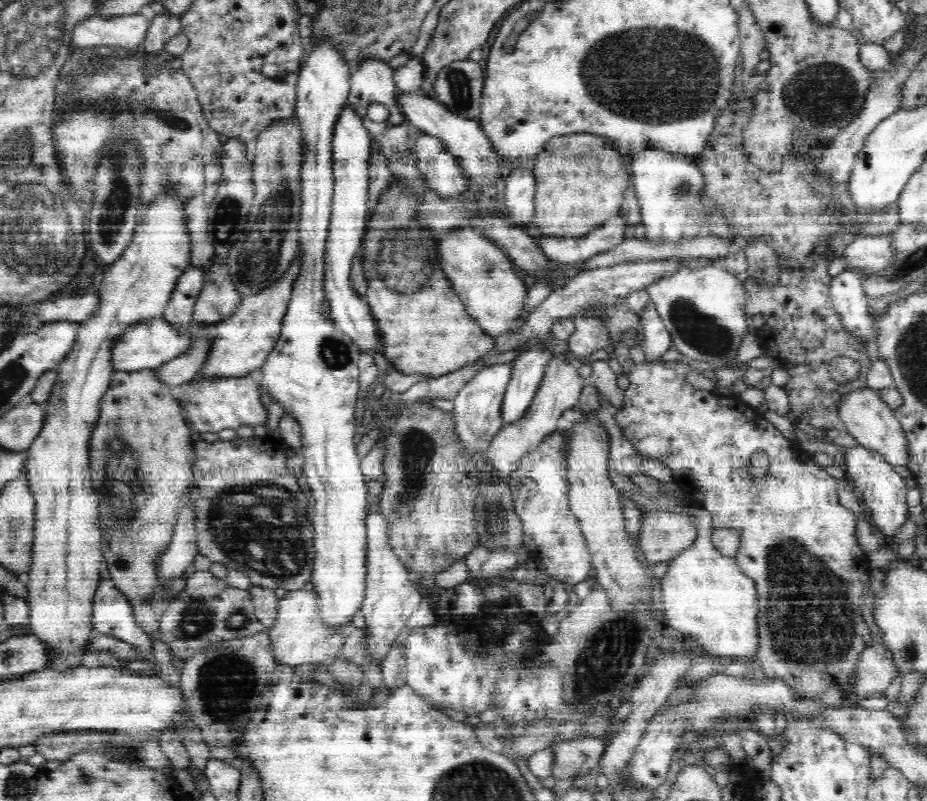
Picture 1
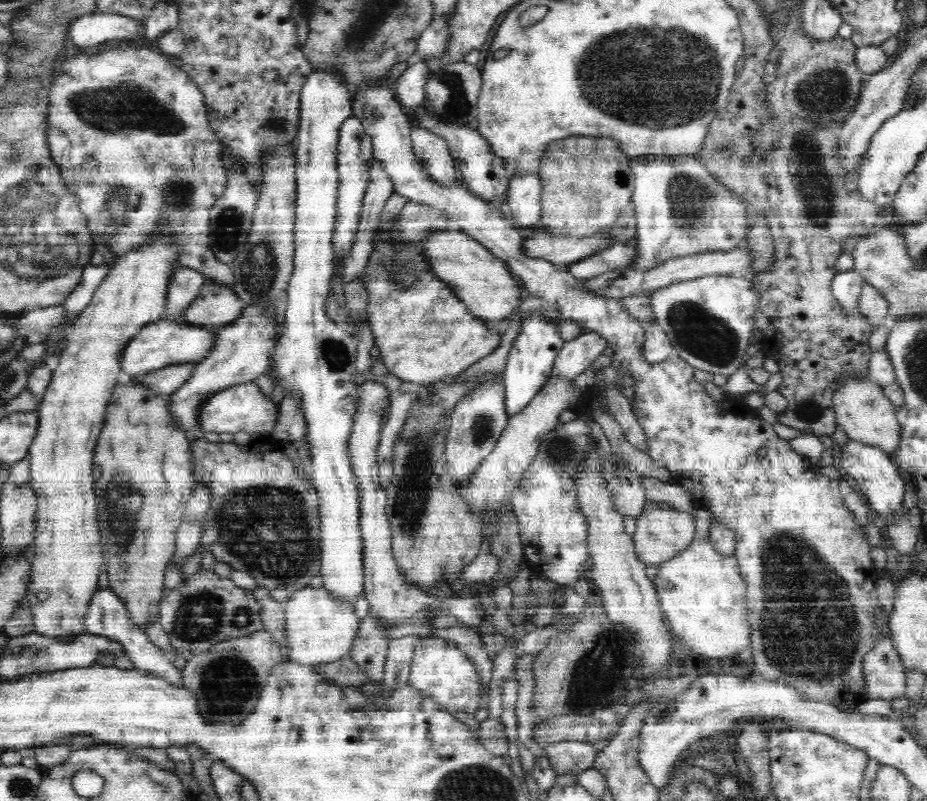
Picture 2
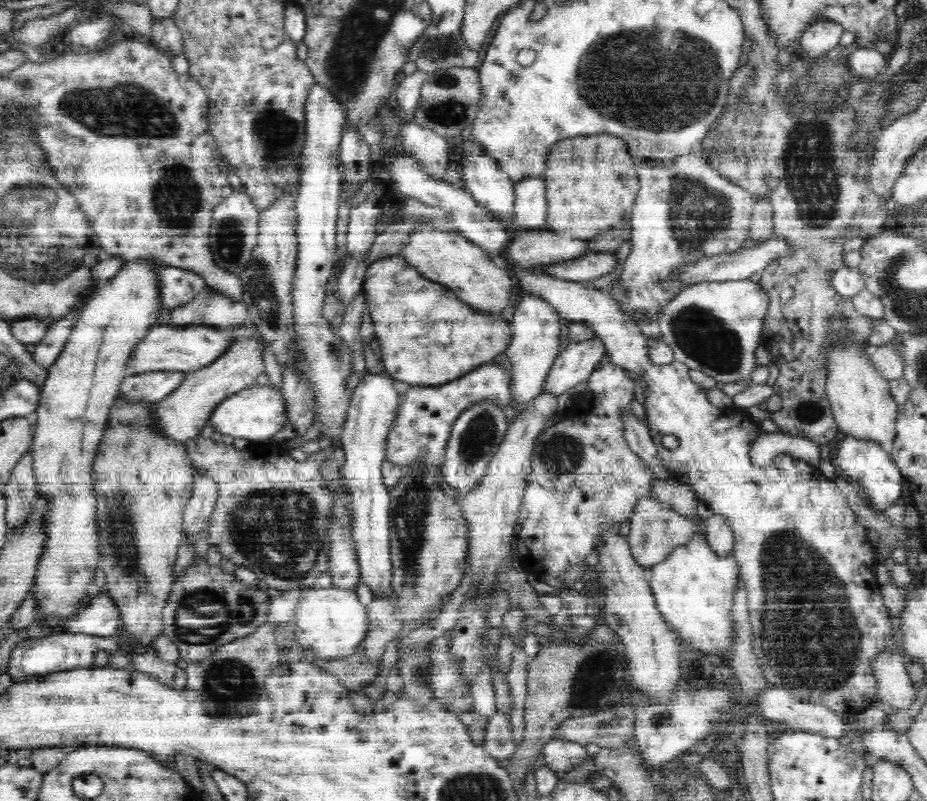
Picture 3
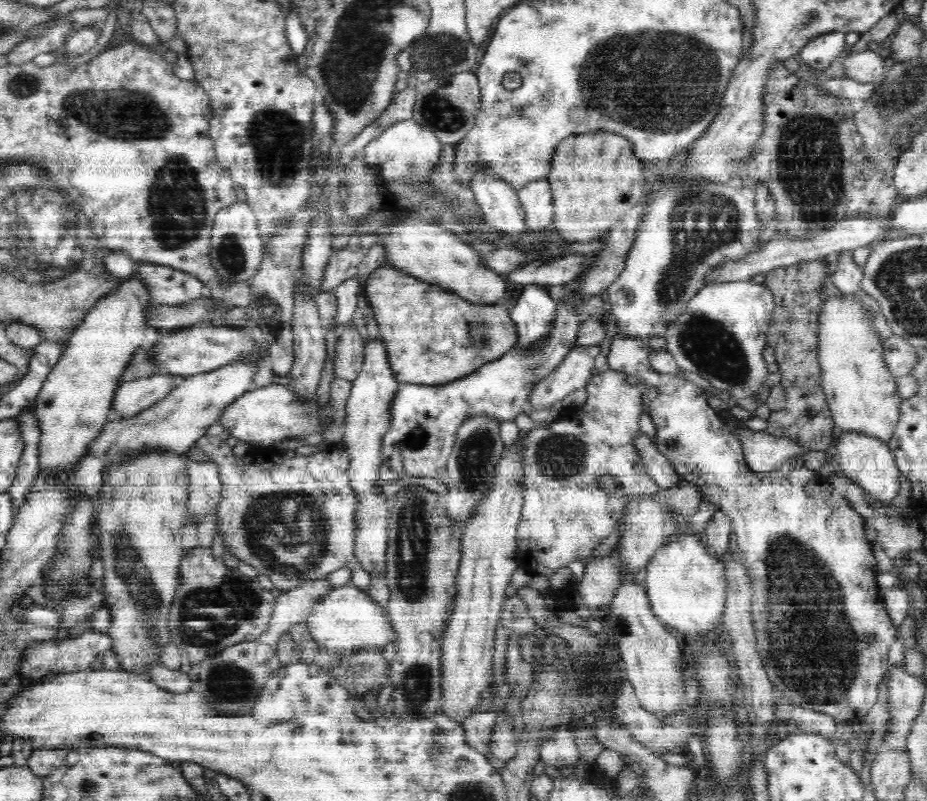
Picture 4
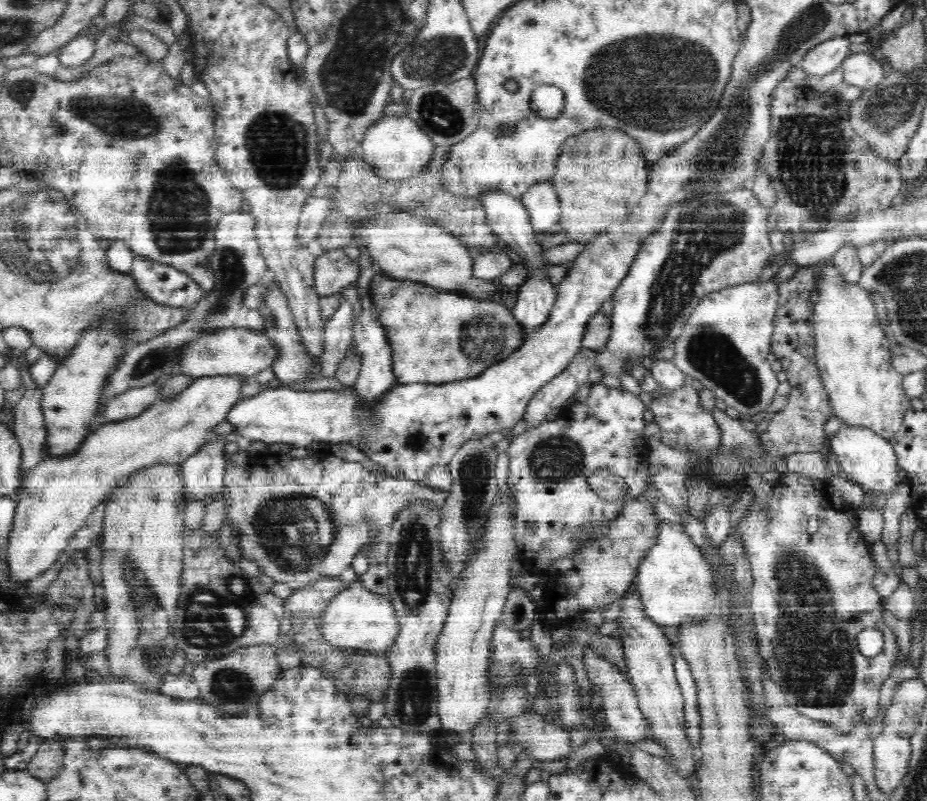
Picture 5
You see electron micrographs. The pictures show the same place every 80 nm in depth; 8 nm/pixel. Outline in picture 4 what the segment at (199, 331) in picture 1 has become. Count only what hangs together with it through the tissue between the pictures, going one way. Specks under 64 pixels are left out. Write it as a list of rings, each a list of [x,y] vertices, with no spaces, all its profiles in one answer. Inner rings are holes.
[[[152,374],[138,380],[128,380],[116,390],[113,398],[112,414],[121,418],[136,416],[138,412],[160,402],[177,384],[178,375]]]

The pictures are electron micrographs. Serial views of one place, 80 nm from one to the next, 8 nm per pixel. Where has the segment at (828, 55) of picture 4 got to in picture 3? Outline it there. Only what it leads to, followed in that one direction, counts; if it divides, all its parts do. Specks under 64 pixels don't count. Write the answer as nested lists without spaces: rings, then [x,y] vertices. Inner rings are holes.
[[[817,21],[802,33],[801,46],[806,52],[818,56],[822,52],[835,50],[840,45],[844,32],[844,29],[834,22]]]

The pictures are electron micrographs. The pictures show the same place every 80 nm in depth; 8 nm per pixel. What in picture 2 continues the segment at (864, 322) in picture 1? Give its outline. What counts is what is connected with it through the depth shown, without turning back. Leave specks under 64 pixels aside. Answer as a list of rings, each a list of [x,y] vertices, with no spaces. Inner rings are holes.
[[[855,269],[850,271],[838,271],[831,282],[831,291],[836,301],[842,305],[846,312],[860,313],[858,299],[860,298],[865,280]]]

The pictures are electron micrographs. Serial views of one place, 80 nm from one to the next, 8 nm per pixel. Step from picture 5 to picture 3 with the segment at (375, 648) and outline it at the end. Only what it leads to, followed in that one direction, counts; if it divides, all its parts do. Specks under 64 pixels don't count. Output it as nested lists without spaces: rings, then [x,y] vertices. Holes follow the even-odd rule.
[[[313,586],[310,590],[302,590],[300,598],[296,602],[296,610],[293,612],[293,640],[298,652],[306,656],[320,657],[324,659],[339,659],[354,654],[357,647],[368,638],[367,606],[360,602],[360,598],[354,593],[330,588]]]

